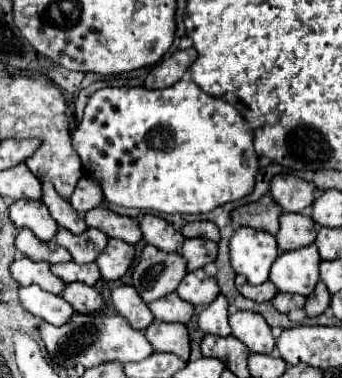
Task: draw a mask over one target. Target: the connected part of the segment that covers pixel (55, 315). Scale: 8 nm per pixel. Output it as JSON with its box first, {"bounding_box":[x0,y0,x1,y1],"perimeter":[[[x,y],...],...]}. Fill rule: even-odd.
{"bounding_box":[18,284,74,326],"perimeter":[[[36,284],[18,288],[18,300],[30,314],[34,314],[54,326],[62,326],[68,320],[68,316],[74,314],[72,306],[68,306],[68,302],[64,302],[62,296],[48,294],[44,290],[40,290],[40,286],[36,286]]]}

